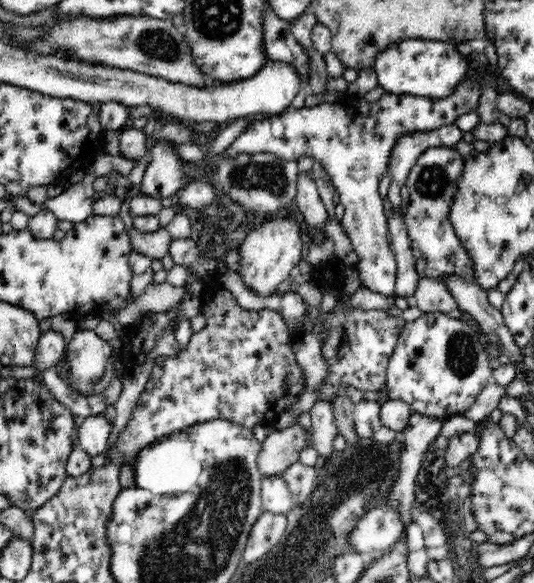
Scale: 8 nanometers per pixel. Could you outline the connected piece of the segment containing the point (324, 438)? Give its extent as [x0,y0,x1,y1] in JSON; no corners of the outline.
[309,398,339,456]

